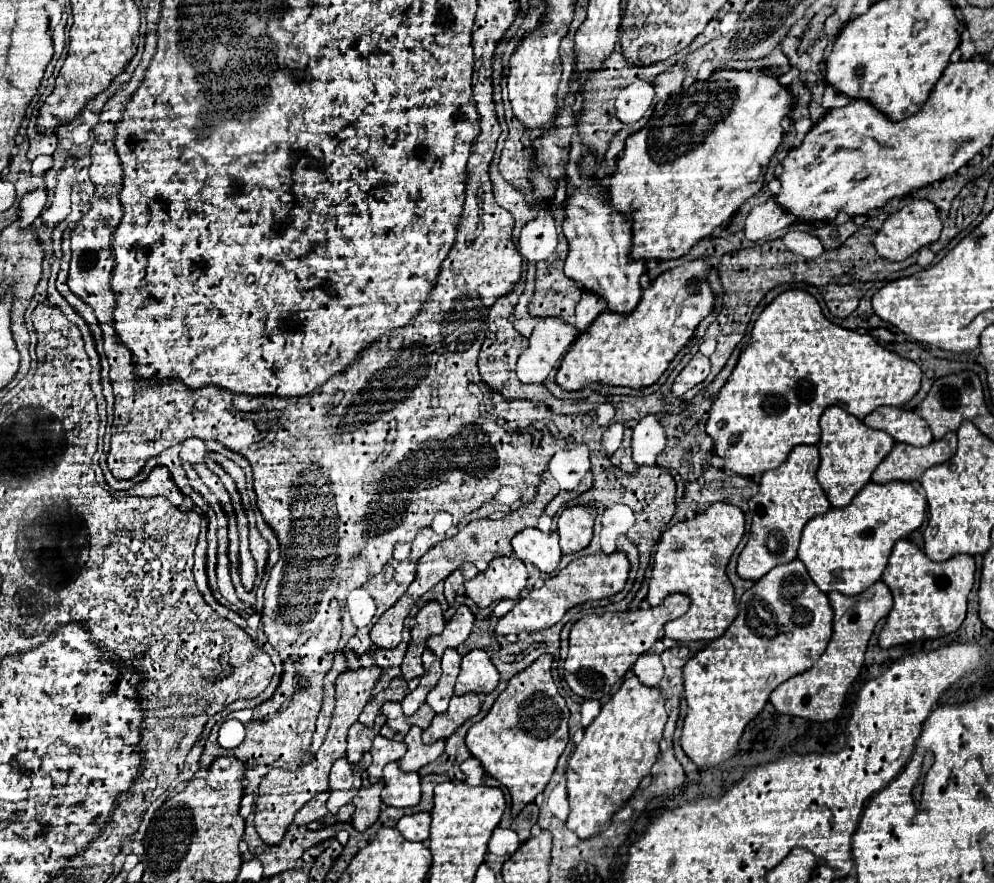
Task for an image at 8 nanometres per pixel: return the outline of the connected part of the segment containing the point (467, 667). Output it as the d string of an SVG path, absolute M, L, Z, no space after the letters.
M471 650L469 654L463 656L461 672L455 684L455 694L457 696L467 694L467 692L489 694L491 690L495 690L497 682L499 682L499 672L493 666L487 652Z

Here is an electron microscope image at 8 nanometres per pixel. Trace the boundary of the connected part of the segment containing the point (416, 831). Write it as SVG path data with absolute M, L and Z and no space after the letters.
M417 812L417 814L403 816L397 822L397 830L407 840L427 840L429 838L429 824L431 824L429 812Z

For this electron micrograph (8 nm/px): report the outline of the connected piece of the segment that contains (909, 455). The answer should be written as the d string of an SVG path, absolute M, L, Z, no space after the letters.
M949 432L949 440L933 440L925 448L915 448L909 444L895 442L893 450L885 456L885 460L875 468L871 480L885 484L889 480L917 480L927 468L949 460L957 450L957 434Z

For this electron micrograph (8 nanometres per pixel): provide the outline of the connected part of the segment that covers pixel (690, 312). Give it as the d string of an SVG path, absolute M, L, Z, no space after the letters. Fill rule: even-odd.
M697 258L667 270L643 290L641 302L633 312L601 312L571 344L561 360L555 380L565 390L579 390L589 382L629 388L651 386L687 344L699 322L713 312L713 306L715 294L709 286L709 258Z

